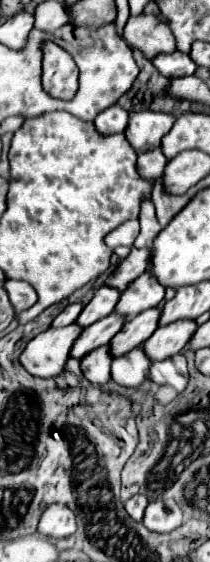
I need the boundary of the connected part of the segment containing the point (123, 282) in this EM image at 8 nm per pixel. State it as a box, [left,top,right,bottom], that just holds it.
[105,248,151,292]

